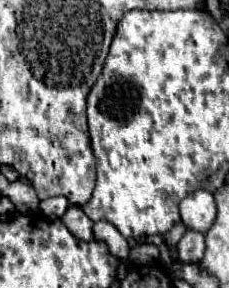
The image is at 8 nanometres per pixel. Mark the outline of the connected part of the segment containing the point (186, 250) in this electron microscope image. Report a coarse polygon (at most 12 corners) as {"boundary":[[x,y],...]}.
{"boundary":[[187,231],[177,243],[177,261],[199,263],[205,235]]}

